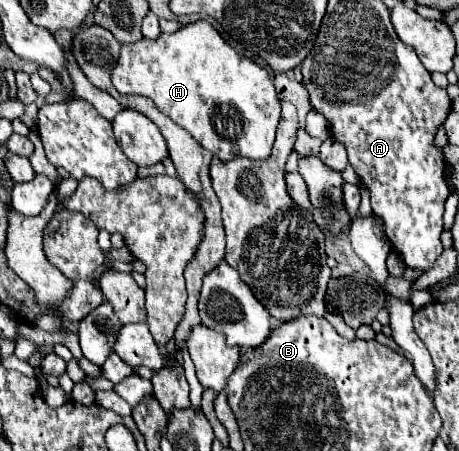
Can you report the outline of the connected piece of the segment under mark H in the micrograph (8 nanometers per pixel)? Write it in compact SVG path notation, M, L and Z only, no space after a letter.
M206 20L186 24L174 34L160 34L154 40L142 38L134 44L122 46L120 56L112 66L112 86L120 94L150 98L160 112L170 116L204 150L212 152L222 162L228 162L236 156L252 160L264 160L270 156L280 120L280 100L272 80L262 66L246 56L240 56L228 42L224 42Z

